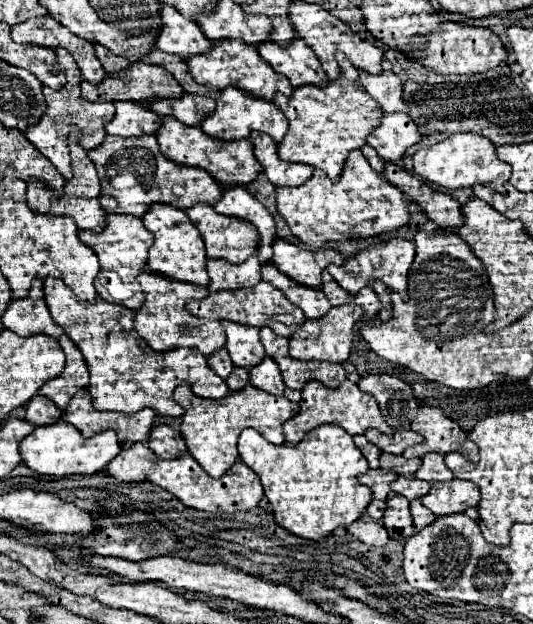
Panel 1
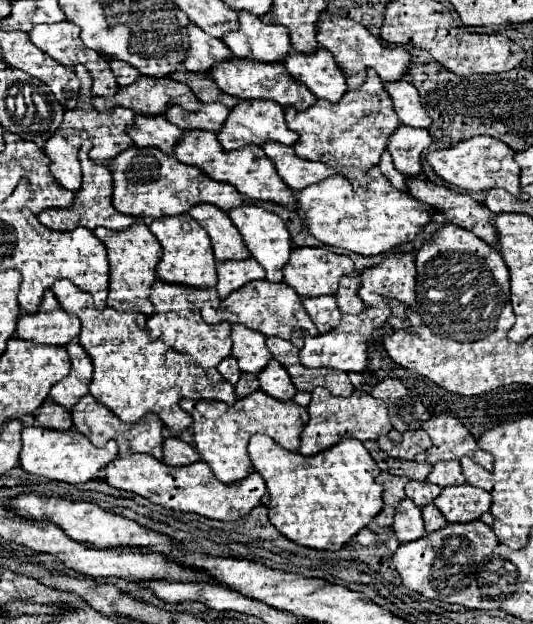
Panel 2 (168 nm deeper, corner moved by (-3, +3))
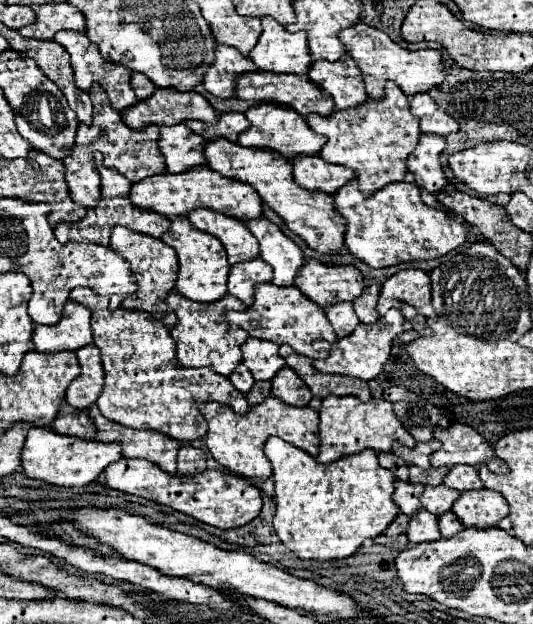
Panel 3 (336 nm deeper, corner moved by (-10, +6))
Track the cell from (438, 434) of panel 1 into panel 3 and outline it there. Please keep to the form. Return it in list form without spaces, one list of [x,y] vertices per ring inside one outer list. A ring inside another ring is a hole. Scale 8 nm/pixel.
[[[452,424],[448,428],[434,428],[434,438],[442,442],[442,448],[430,456],[432,466],[480,466],[486,464],[494,474],[506,474],[508,466],[494,456],[492,446],[470,426]]]

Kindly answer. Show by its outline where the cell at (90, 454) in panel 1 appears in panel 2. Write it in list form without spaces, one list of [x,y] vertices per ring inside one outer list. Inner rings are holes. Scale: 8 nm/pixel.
[[[25,427],[23,429],[23,449],[19,455],[19,465],[27,473],[41,475],[53,481],[65,483],[85,483],[95,477],[99,469],[111,463],[119,455],[117,443],[111,439],[105,447],[95,447],[85,435],[79,431],[51,431],[47,427]]]

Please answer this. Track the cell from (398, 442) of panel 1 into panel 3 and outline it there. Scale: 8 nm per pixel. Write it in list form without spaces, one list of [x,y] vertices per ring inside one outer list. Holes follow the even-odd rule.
[[[430,440],[430,442],[418,442],[414,448],[408,448],[408,446],[402,446],[400,442],[396,442],[392,446],[392,452],[406,460],[408,464],[414,464],[414,466],[420,466],[420,468],[428,468],[430,466],[430,454],[440,450],[440,442],[438,440]]]

